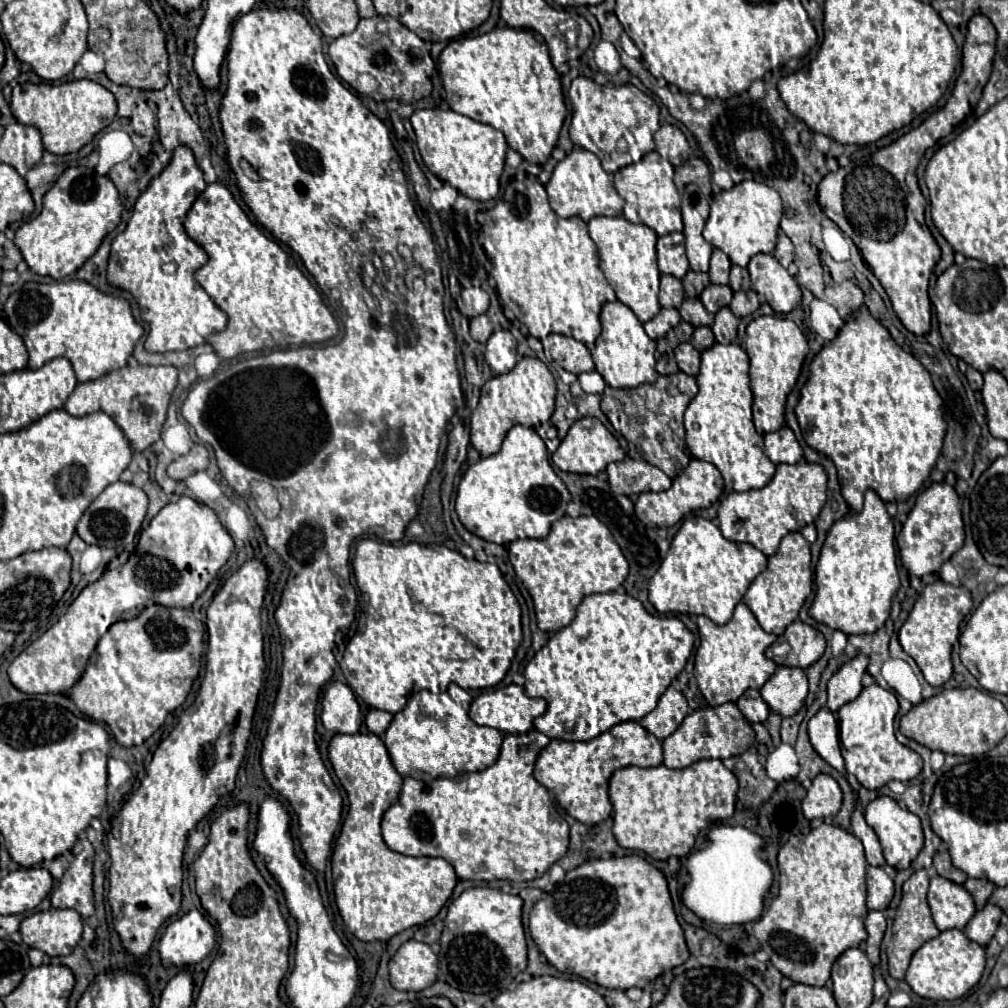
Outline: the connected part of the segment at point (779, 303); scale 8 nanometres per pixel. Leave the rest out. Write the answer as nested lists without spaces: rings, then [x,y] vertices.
[[[759,253],[749,261],[751,289],[767,299],[775,313],[789,313],[801,303],[801,289],[787,269],[773,257]]]

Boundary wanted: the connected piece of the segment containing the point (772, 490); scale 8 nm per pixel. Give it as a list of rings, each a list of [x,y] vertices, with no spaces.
[[[799,461],[795,465],[781,463],[773,479],[755,491],[729,493],[721,499],[717,509],[719,529],[725,539],[735,543],[751,543],[767,557],[779,549],[779,541],[805,525],[811,525],[819,515],[827,497],[827,473],[817,463]]]

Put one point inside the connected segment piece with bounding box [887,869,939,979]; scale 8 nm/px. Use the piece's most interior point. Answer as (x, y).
(913, 925)

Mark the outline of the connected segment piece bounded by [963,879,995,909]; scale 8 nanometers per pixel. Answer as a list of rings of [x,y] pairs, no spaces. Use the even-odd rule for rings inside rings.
[[[967,879],[963,885],[973,895],[977,909],[981,909],[987,903],[987,899],[991,897],[991,891],[995,889],[995,885],[991,881],[987,881],[987,879]]]

